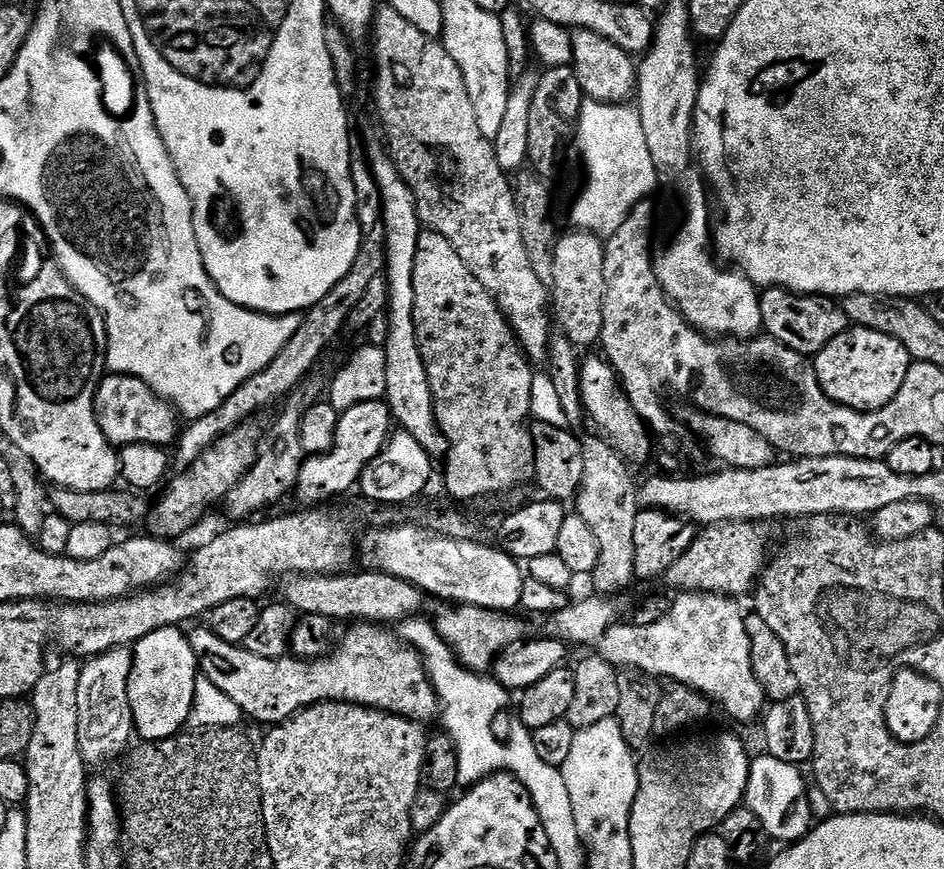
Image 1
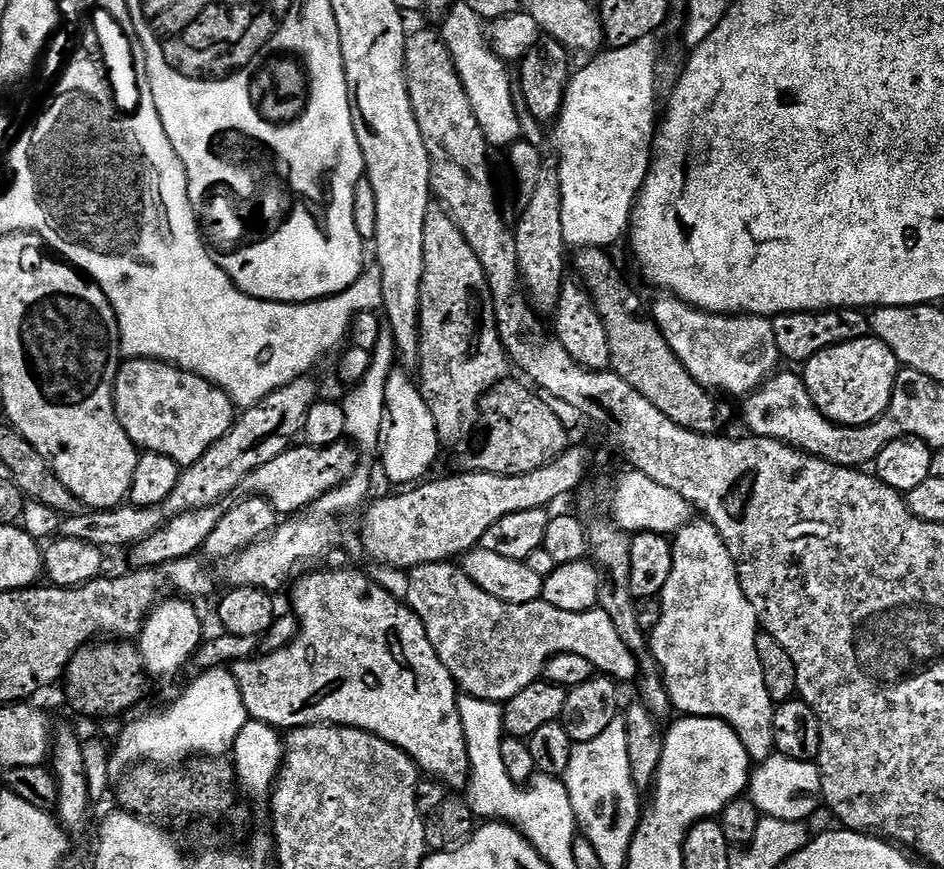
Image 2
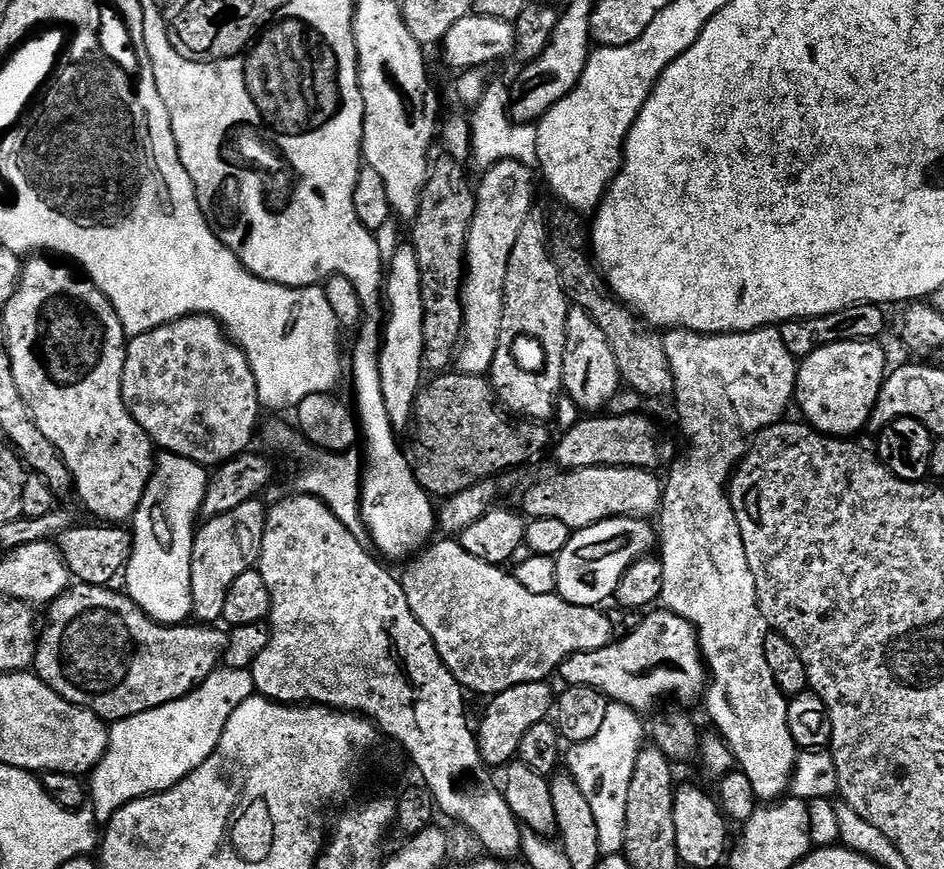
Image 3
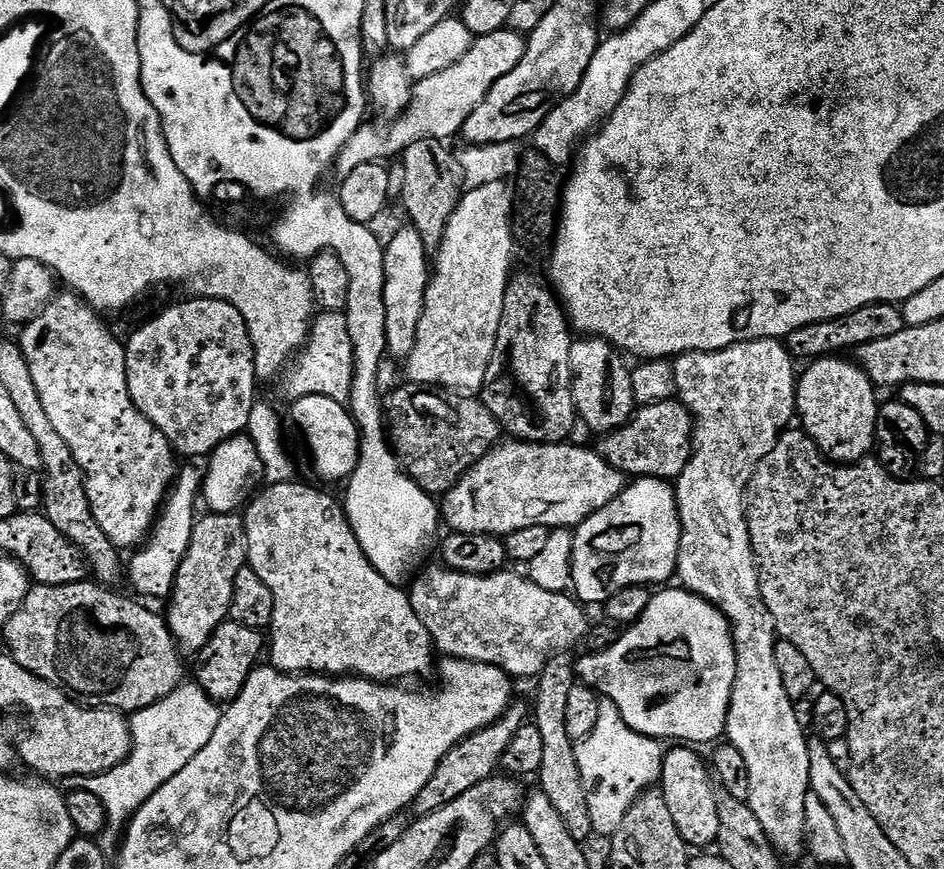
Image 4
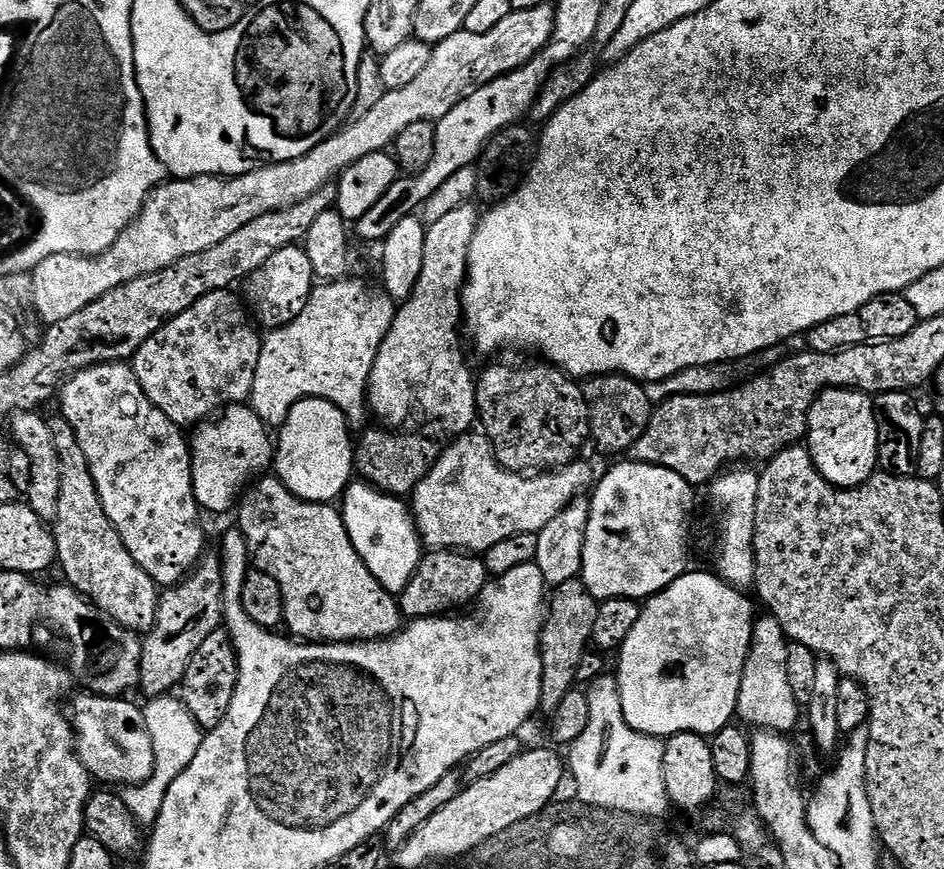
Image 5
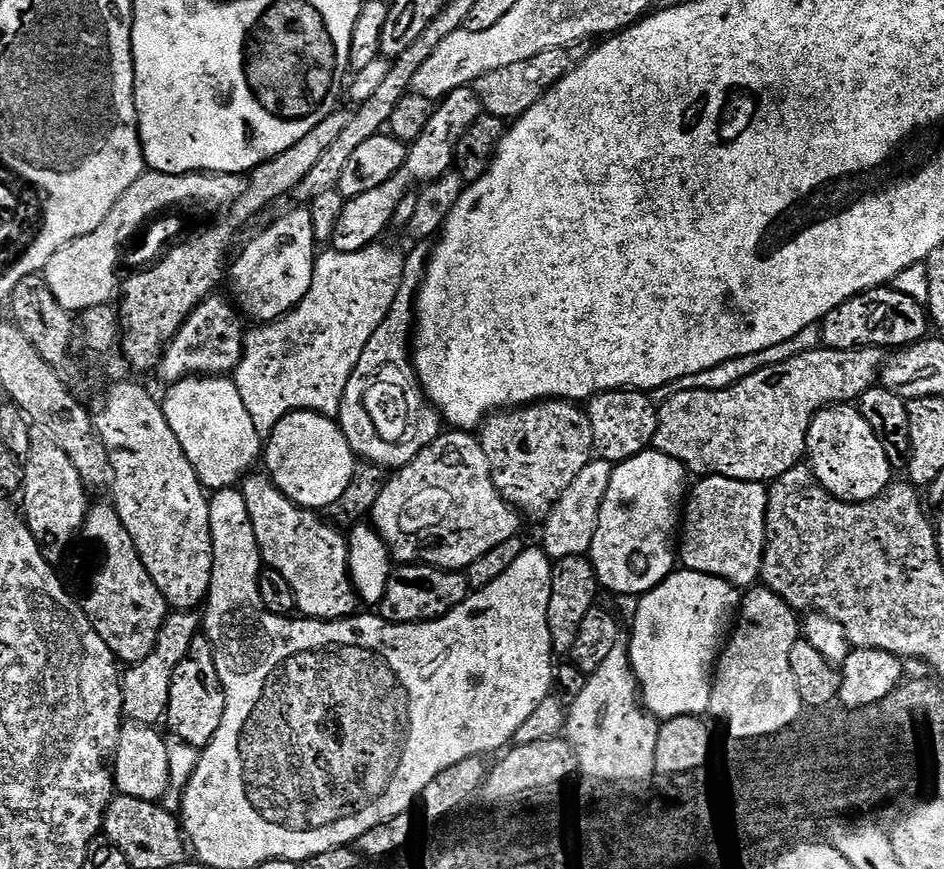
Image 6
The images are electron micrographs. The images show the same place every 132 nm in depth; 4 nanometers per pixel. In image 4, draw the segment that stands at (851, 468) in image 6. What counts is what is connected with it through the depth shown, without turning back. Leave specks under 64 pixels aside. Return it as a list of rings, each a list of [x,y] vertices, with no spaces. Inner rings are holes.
[[[826,356],[813,360],[807,365],[805,372],[801,371],[796,385],[796,411],[801,420],[803,431],[814,441],[820,451],[829,460],[838,464],[854,464],[865,459],[873,451],[876,443],[876,409],[878,407],[877,389],[860,365],[848,358]]]

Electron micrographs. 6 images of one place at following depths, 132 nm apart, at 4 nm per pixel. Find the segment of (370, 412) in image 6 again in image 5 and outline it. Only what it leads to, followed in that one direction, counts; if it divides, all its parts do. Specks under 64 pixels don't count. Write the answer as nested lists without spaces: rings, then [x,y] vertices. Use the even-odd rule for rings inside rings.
[[[471,203],[458,206],[450,214],[445,214],[438,222],[427,225],[426,246],[422,246],[422,272],[418,274],[418,286],[396,309],[396,317],[382,338],[378,358],[374,358],[374,370],[368,379],[368,406],[373,417],[389,430],[400,430],[415,416],[428,415],[432,424],[440,432],[464,434],[477,423],[476,382],[468,369],[464,357],[462,336],[462,316],[458,311],[458,289],[466,280],[466,261],[470,254],[472,234],[480,224],[481,213],[472,209]]]

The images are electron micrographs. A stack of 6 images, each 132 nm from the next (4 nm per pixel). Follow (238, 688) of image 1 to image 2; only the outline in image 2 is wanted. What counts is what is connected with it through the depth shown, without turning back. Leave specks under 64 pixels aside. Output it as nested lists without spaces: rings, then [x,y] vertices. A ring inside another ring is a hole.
[[[356,568],[320,571],[309,571],[291,585],[291,611],[300,621],[300,632],[292,645],[235,665],[238,688],[249,717],[277,730],[304,728],[307,724],[361,728],[401,748],[421,773],[442,781],[449,790],[467,789],[468,747],[458,714],[458,685],[438,658],[424,623],[405,601],[392,597],[376,584],[367,571],[359,572]]]

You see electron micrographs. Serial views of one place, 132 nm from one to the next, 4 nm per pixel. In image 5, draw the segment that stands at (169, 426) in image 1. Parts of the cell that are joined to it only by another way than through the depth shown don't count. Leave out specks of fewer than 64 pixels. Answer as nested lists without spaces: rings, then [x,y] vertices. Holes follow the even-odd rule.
[[[232,290],[206,294],[194,302],[190,310],[178,314],[170,322],[162,326],[138,349],[130,363],[132,373],[138,378],[144,396],[150,398],[170,422],[181,426],[199,425],[201,422],[215,417],[217,413],[230,404],[243,404],[252,395],[254,386],[254,370],[258,370],[258,354],[262,336],[250,315],[249,309],[242,303],[241,297]]]

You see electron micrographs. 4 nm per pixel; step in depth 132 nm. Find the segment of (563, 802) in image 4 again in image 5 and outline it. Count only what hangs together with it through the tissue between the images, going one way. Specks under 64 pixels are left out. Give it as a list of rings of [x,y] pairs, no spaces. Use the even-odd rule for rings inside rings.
[[[583,579],[562,582],[551,589],[546,615],[540,629],[540,657],[542,658],[542,694],[539,711],[551,714],[562,706],[562,698],[577,687],[578,662],[589,651],[598,602],[590,594]]]

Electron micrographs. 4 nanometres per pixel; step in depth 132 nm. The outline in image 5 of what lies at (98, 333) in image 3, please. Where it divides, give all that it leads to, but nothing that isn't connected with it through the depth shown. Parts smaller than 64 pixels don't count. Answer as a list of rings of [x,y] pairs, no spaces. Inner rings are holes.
[[[128,362],[96,364],[73,372],[59,389],[59,400],[59,411],[75,430],[78,446],[82,446],[82,454],[86,454],[90,474],[94,474],[102,510],[106,510],[106,518],[114,522],[114,530],[118,530],[134,562],[138,562],[158,586],[171,586],[184,579],[205,555],[206,548],[204,528],[200,525],[202,509],[194,498],[192,485],[192,453],[189,441],[180,433],[183,432],[181,425],[170,422],[170,418],[144,396]]]

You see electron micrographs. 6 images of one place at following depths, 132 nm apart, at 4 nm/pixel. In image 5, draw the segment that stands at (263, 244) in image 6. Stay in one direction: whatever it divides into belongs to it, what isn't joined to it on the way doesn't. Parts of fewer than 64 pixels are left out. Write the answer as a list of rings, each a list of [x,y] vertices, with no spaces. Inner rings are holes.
[[[299,245],[284,247],[268,258],[263,266],[248,276],[242,291],[245,303],[253,319],[266,330],[288,325],[305,309],[309,294],[315,287],[316,279],[310,258]]]

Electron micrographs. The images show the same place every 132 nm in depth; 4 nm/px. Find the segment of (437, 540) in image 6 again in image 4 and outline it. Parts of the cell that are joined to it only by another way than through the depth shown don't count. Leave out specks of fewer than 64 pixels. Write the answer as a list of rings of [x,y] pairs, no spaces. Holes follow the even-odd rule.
[[[518,439],[508,442],[512,444],[504,443],[497,443],[450,491],[444,493],[442,520],[451,531],[490,534],[503,538],[526,526],[572,530],[586,518],[590,518],[590,514],[602,510],[602,506],[618,498],[618,494],[622,494],[626,486],[624,473],[615,472],[591,447],[579,448],[573,442],[530,444],[527,440]]]

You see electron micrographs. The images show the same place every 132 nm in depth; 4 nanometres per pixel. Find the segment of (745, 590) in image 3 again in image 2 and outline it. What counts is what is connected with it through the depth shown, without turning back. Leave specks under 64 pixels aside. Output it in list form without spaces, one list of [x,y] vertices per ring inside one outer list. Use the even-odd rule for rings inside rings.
[[[664,292],[658,295],[660,296],[652,302],[650,308],[653,320],[660,333],[666,338],[667,345],[670,346],[672,352],[704,388],[715,390],[717,393],[725,392],[728,396],[744,398],[755,392],[779,367],[777,364],[781,363],[782,357],[774,339],[771,319],[763,316],[704,312],[674,295]],[[693,519],[681,532],[675,533],[670,578],[658,599],[662,618],[650,633],[650,641],[673,709],[686,716],[714,716],[726,721],[742,738],[742,746],[746,746],[752,761],[768,759],[776,747],[772,721],[774,702],[766,690],[766,678],[758,658],[756,611],[742,590],[736,563],[722,534],[707,519]]]

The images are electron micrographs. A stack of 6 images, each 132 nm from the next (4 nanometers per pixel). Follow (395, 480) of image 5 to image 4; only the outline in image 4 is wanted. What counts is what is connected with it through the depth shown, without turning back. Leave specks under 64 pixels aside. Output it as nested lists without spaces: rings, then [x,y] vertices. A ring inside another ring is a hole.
[[[404,382],[401,388],[383,397],[382,407],[386,439],[392,445],[400,467],[423,492],[433,498],[443,497],[444,493],[450,491],[491,448],[496,447],[502,436],[500,423],[494,414],[486,410],[483,399],[472,394],[449,394],[439,388]]]

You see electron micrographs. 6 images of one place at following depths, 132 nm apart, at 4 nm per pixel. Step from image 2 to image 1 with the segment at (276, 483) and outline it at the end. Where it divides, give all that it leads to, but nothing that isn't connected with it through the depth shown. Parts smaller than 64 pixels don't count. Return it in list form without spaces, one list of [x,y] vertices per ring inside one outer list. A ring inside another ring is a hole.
[[[383,399],[362,402],[339,413],[336,421],[336,440],[329,452],[312,454],[307,457],[298,474],[294,492],[305,500],[305,505],[320,506],[323,500],[332,500],[343,492],[348,492],[360,480],[360,475],[381,459],[389,443],[388,435],[394,428],[392,407]]]

